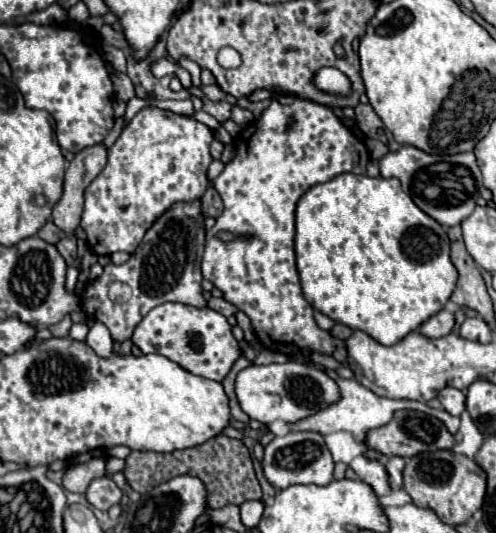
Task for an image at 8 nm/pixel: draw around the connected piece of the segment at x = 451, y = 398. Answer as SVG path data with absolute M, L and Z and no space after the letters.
M445 388L445 390L441 390L439 402L453 416L459 416L465 410L465 394L461 390L457 390L457 388Z

